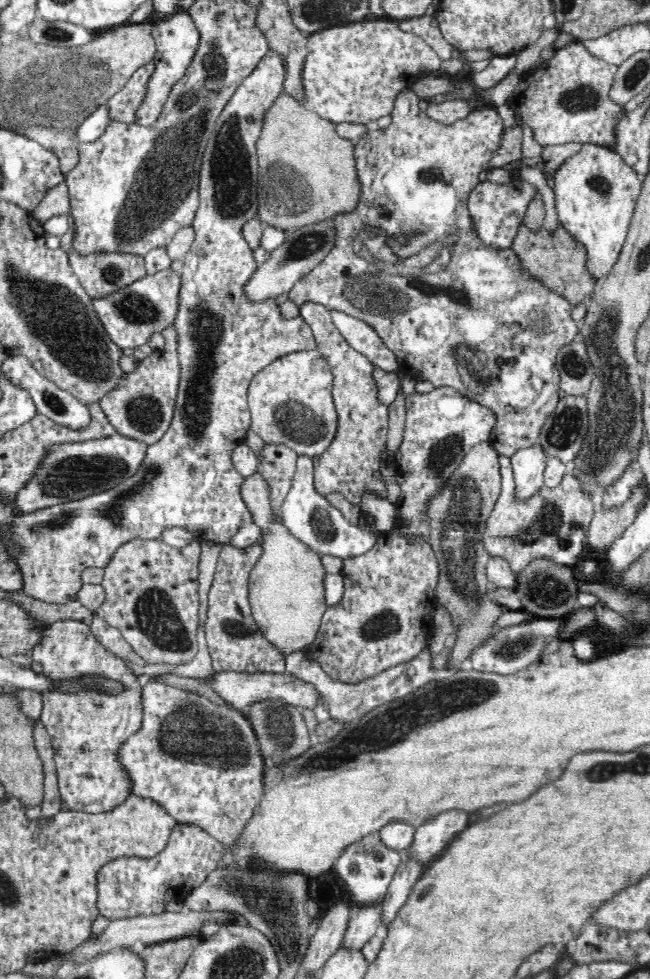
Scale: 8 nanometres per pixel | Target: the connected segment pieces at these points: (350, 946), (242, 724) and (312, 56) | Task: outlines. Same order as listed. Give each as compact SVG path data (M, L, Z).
M378 904L364 905L354 908L351 912L346 932L344 932L341 948L345 950L360 950L375 935L381 931L382 917Z
M148 682L148 684L144 684L144 690L141 694L143 719L140 728L132 736L129 736L121 748L117 750L119 763L127 770L127 774L129 774L129 779L131 780L129 794L151 798L152 803L156 803L164 808L164 811L176 821L176 824L199 824L205 828L206 832L210 832L210 835L214 836L214 839L218 840L218 842L228 842L236 834L236 830L240 828L240 824L244 822L244 819L252 816L252 812L254 812L256 804L259 802L259 796L262 795L264 764L254 729L238 711L230 710L226 706L216 706L208 698L202 698L198 694L192 694L192 692L186 692L186 690L180 690L180 688Z
M373 15L366 19L356 20L350 23L338 23L330 27L323 27L322 30L315 31L314 34L308 36L307 54L303 58L301 71L299 72L299 80L301 80L301 88L305 104L316 114L322 118L331 120L335 125L339 122L354 122L354 124L369 125L374 124L378 118L382 116L390 116L391 108L393 107L393 98L395 94L405 86L413 87L415 82L413 78L416 73L422 69L438 69L443 60L438 56L438 53L433 49L421 35L416 35L412 31L406 31L398 26L396 20L391 18L375 19Z

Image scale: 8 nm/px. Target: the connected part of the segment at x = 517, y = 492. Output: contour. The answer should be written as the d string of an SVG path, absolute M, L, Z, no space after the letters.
M539 443L530 448L517 450L511 457L512 476L514 477L514 498L518 502L528 500L533 494L545 486L544 472L546 471L547 454Z

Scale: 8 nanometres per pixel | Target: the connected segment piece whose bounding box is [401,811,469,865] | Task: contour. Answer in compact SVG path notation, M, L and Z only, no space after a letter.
M460 811L438 814L416 827L413 844L401 852L401 859L414 859L427 865L450 845L456 834L469 826L468 821L469 814Z

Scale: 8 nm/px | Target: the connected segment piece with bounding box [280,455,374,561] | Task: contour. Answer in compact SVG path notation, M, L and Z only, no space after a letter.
M298 455L293 484L281 506L283 528L320 556L330 554L344 561L344 558L368 552L374 546L374 536L366 536L360 528L352 528L352 524L348 524L348 520L342 513L328 503L325 495L322 495L314 484L316 484L316 479L313 458Z

